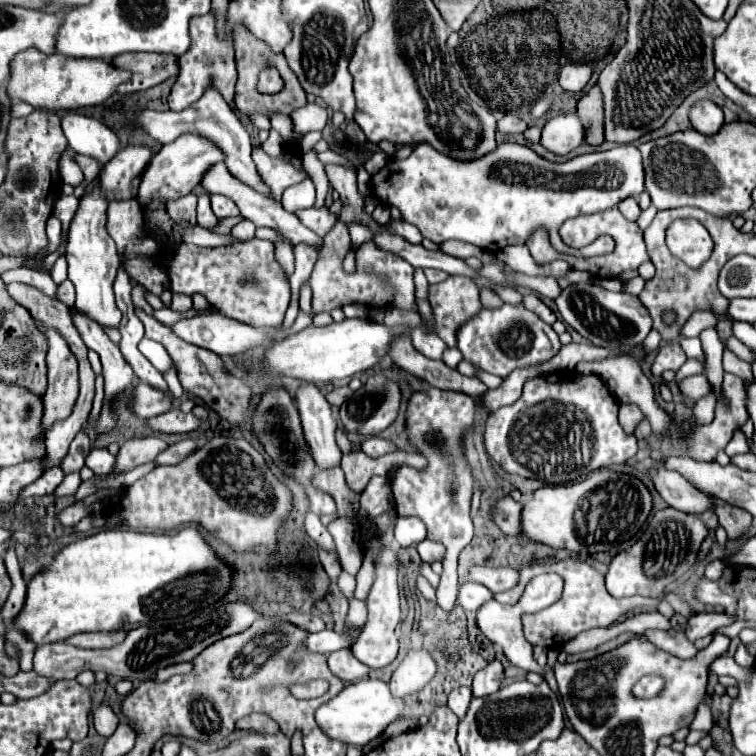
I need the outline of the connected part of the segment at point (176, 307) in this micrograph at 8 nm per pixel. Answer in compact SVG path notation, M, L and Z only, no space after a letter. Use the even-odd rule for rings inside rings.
M173 295L173 301L171 301L171 305L169 305L173 311L181 311L181 313L185 313L185 311L189 311L189 309L193 309L193 301L191 301L191 297L189 295Z

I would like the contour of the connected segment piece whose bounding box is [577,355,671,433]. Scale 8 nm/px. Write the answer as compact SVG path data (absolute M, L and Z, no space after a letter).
M621 355L621 357L609 357L609 359L603 359L603 361L589 361L589 363L581 363L577 365L577 371L583 373L583 375L591 375L595 373L597 377L603 379L603 383L607 385L609 393L619 401L619 403L635 403L643 413L645 417L651 421L651 427L655 433L665 433L665 431L671 431L671 417L657 407L655 399L653 399L653 385L651 381L643 375L639 363L631 357L631 355Z

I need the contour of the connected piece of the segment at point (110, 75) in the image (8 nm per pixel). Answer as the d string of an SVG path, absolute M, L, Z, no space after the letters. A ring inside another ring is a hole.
M29 49L17 55L11 63L11 79L7 83L7 91L11 99L21 99L35 109L79 109L101 105L117 87L129 81L131 75L125 69L113 67L111 59L87 59L87 57L67 57L61 53L45 55L41 51Z

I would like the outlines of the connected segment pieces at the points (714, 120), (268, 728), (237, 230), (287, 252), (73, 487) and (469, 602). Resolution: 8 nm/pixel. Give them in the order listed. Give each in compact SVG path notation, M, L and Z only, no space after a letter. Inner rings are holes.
M699 101L691 107L689 111L689 119L693 129L697 129L703 135L713 135L717 133L725 119L723 119L723 109L719 105L715 105L713 101Z
M251 715L251 717L245 717L241 721L237 721L235 725L237 729L253 729L253 731L259 731L259 733L277 733L277 725L269 719L269 717L263 717L263 715Z
M241 221L233 227L231 235L237 237L237 239L253 239L255 237L255 225L249 223L249 221Z
M277 241L275 249L277 249L277 261L285 269L285 273L291 275L293 273L293 247L285 241Z
M73 471L73 473L69 473L65 479L63 479L63 483L59 485L59 491L55 491L53 495L55 497L63 497L63 495L75 495L75 491L77 491L77 487L81 485L81 477L79 477L79 471Z
M465 583L457 593L457 601L461 603L461 607L465 607L465 611L477 611L489 599L493 599L493 593L477 583Z

